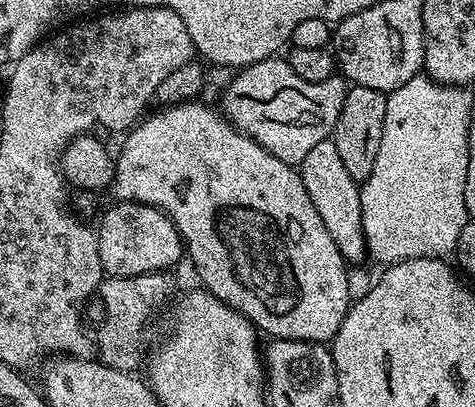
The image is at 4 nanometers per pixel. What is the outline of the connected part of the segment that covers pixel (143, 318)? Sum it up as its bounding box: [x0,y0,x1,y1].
[93,272,172,372]

